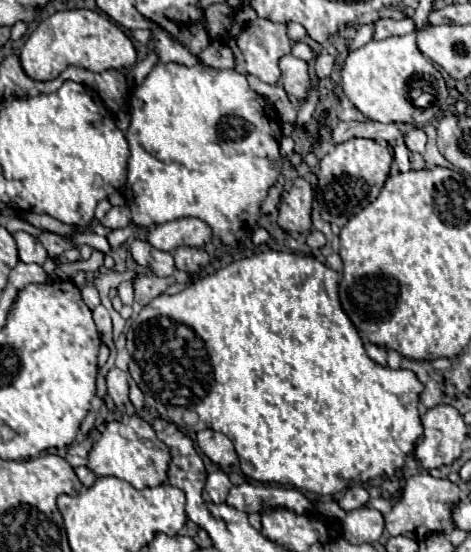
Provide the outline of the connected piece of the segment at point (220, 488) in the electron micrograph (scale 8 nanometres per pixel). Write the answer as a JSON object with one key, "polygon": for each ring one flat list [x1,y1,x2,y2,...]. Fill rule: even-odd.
{"polygon":[[214,470,214,472,208,474,204,492,206,492,206,496,208,496,214,504,222,504,222,502,226,500,226,496,228,496,230,488,232,488,232,482,230,482,228,474,224,474,222,470]]}

